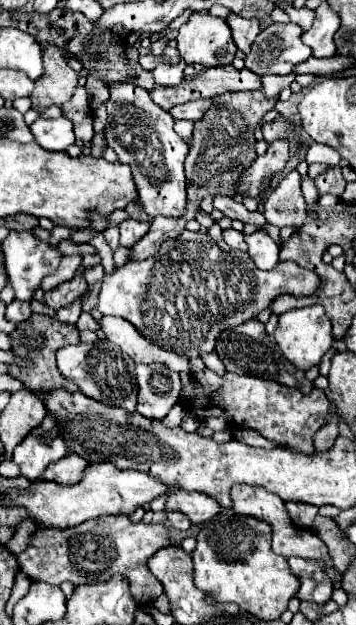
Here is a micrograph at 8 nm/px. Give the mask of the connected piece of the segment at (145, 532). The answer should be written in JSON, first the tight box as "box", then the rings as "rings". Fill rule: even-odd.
{"box":[19,516,169,606],"rings":[[[99,516],[87,520],[75,528],[65,530],[37,530],[31,538],[27,552],[19,560],[19,568],[31,580],[43,580],[53,586],[69,580],[71,584],[107,582],[113,574],[121,574],[129,580],[131,592],[139,606],[153,602],[161,592],[161,582],[147,570],[147,560],[161,548],[169,546],[169,534],[163,524],[133,524],[129,516]]]}

